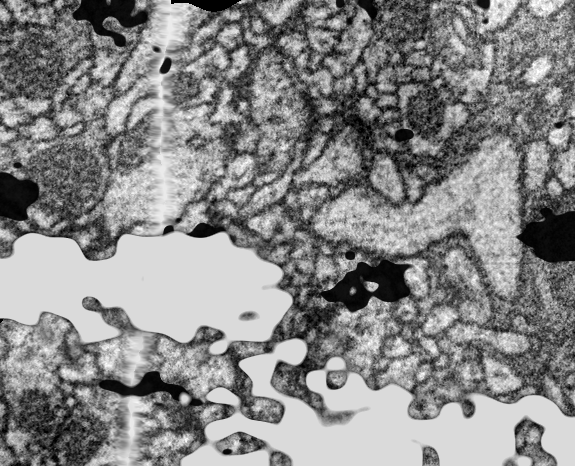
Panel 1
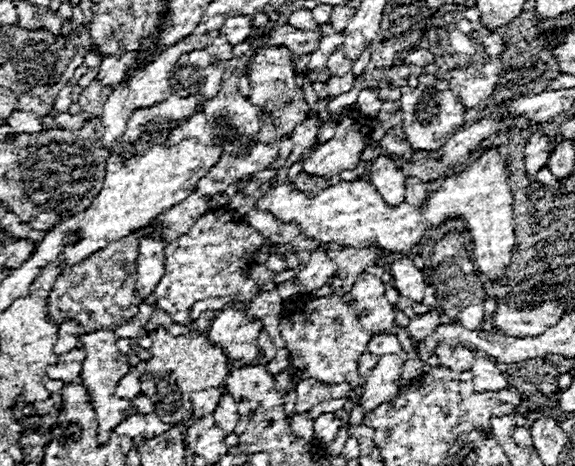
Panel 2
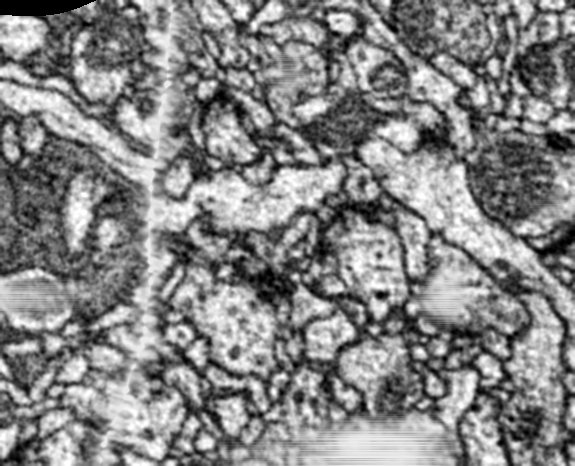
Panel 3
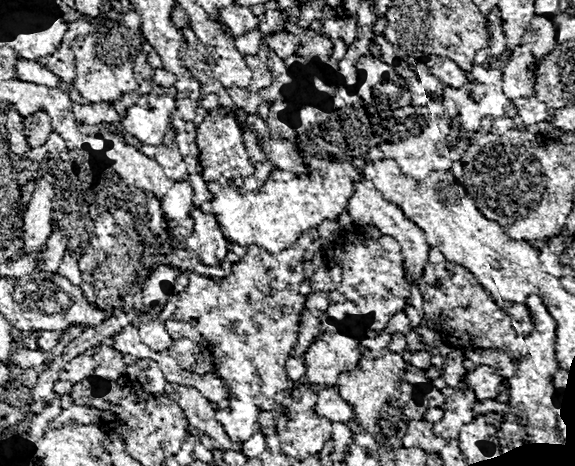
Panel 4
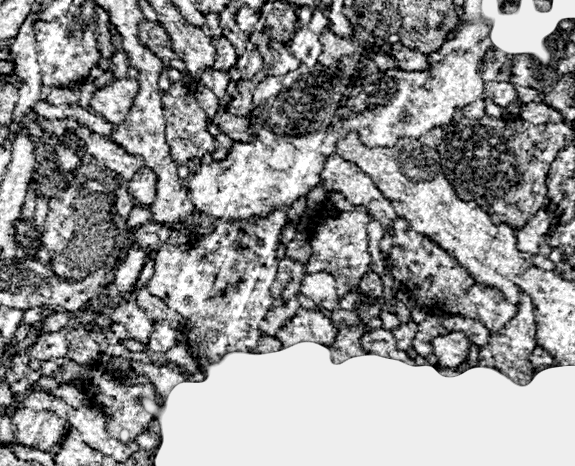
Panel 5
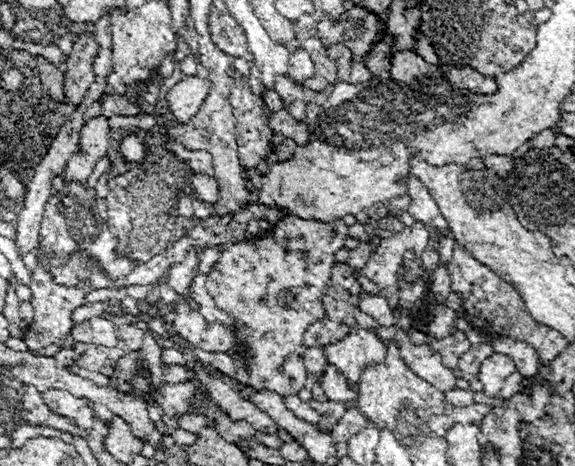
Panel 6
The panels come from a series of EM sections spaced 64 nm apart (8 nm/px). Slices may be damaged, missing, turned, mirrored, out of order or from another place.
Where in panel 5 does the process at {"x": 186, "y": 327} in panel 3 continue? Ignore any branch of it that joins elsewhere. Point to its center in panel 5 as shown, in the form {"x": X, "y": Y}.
{"x": 163, "y": 339}

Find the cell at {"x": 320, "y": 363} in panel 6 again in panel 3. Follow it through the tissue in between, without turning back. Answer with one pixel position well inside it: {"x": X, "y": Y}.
{"x": 296, "y": 344}

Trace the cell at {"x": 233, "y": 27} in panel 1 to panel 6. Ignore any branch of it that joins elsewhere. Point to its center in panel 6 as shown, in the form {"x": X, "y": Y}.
{"x": 377, "y": 0}

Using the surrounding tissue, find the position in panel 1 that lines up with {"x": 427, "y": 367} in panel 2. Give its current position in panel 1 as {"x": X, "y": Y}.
{"x": 439, "y": 368}

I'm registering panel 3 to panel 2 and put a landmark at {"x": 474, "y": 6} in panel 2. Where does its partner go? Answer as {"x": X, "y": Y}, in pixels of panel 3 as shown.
{"x": 102, "y": 4}

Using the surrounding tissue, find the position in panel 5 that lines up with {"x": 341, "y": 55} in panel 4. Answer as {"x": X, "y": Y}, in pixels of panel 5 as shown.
{"x": 305, "y": 27}

